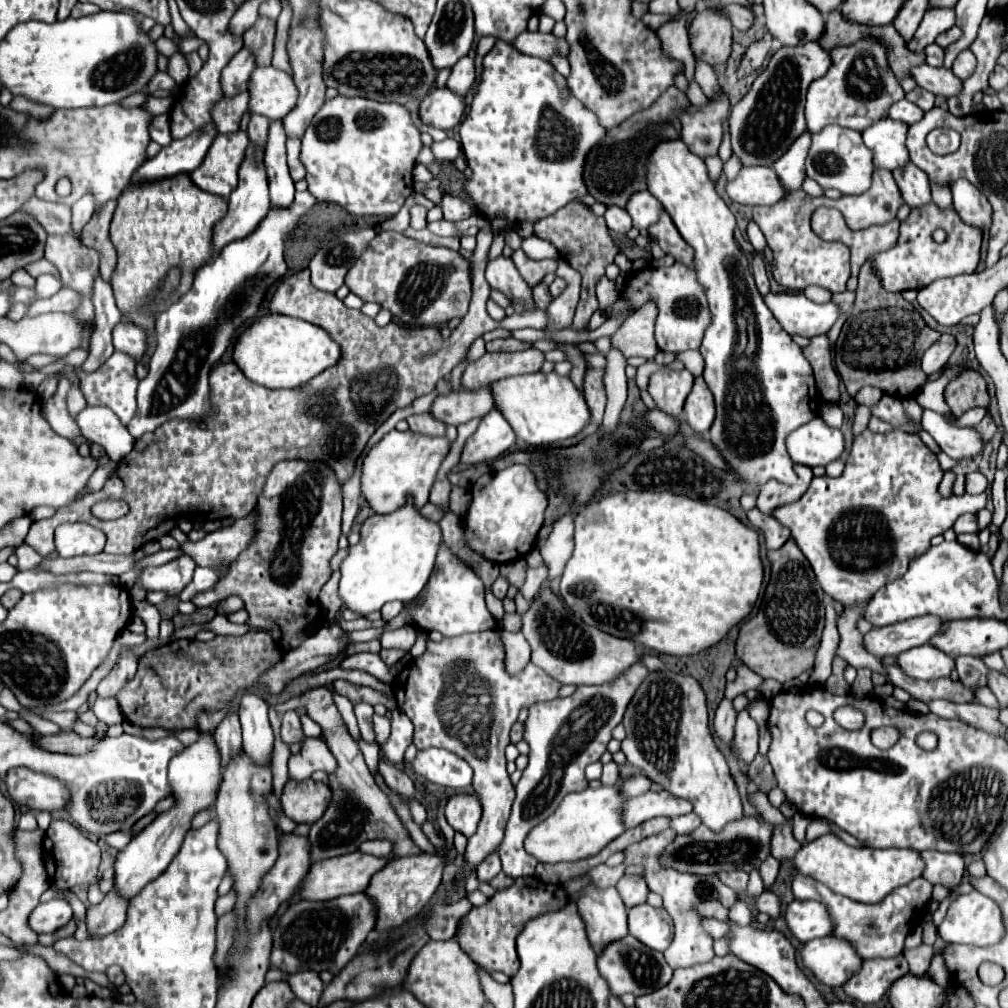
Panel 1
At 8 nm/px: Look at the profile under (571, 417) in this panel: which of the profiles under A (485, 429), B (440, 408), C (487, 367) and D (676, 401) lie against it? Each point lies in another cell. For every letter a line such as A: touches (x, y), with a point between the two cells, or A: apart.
A: touches (508, 423)
B: touches (494, 397)
C: touches (515, 375)
D: apart

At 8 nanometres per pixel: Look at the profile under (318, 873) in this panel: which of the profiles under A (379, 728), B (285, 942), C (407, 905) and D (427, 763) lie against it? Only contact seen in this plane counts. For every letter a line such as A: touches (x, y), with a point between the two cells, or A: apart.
A: apart
B: touches (332, 898)
C: touches (376, 873)
D: apart

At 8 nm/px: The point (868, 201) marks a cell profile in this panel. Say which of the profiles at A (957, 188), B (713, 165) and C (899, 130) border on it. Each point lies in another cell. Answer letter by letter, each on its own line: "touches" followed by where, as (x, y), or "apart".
A: apart
B: apart
C: touches (883, 168)

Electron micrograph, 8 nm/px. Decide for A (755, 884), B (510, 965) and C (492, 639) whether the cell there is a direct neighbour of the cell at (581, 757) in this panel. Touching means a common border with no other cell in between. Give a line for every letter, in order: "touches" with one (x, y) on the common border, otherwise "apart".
A: apart
B: touches (525, 876)
C: touches (508, 818)

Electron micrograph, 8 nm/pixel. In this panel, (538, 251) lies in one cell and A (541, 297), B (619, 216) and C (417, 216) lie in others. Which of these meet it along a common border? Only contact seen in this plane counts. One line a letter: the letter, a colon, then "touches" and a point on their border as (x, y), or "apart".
A: apart
B: apart
C: apart

